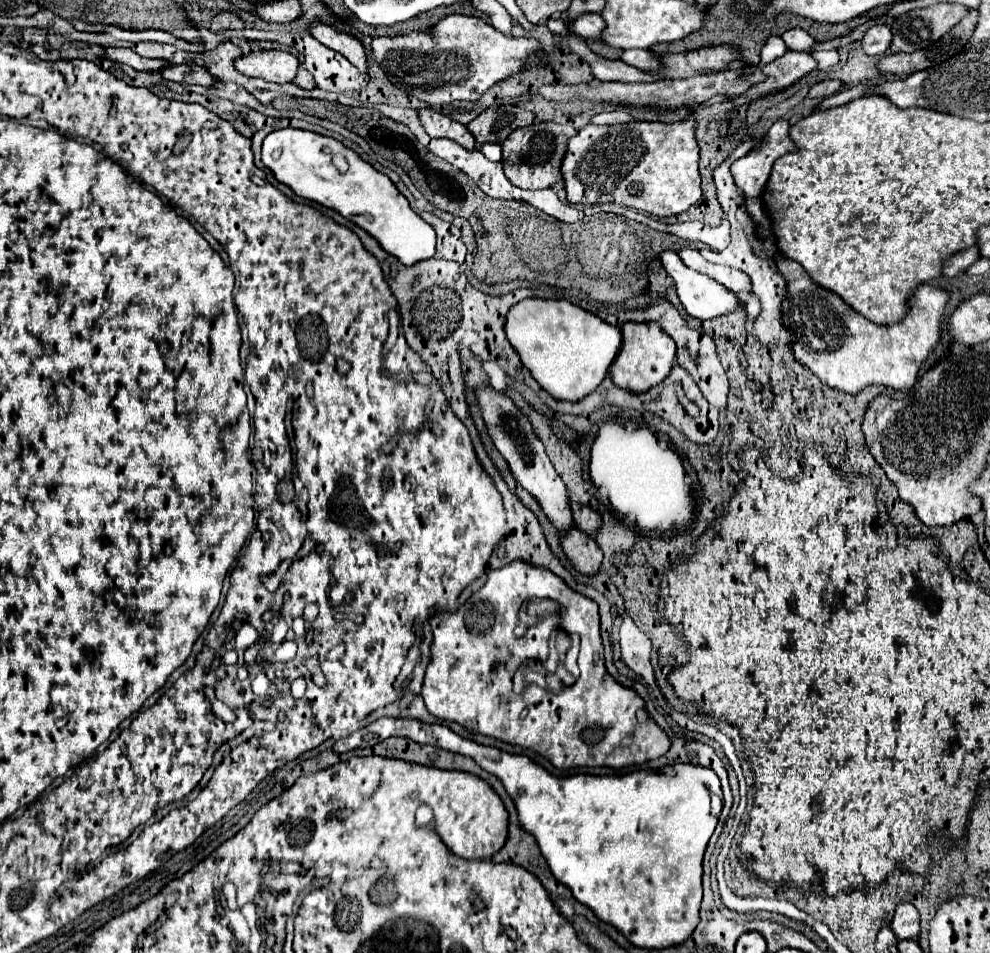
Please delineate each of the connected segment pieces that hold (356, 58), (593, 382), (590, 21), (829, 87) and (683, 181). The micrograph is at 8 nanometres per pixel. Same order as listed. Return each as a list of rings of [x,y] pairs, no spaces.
[[[313,22],[311,24],[311,34],[313,38],[317,38],[323,46],[343,54],[353,66],[357,66],[361,72],[367,72],[367,60],[365,60],[365,52],[363,52],[363,44],[345,34],[345,32],[339,32],[331,26],[323,26],[321,22]]]
[[[521,300],[509,310],[505,332],[539,386],[553,398],[567,402],[577,402],[595,390],[621,350],[621,330],[617,326],[567,300]]]
[[[583,14],[583,18],[577,18],[575,24],[571,24],[571,30],[581,38],[595,40],[595,38],[601,38],[605,30],[605,20],[601,14]]]
[[[825,80],[825,82],[815,84],[809,90],[809,98],[825,98],[825,96],[831,96],[831,94],[835,94],[839,90],[841,90],[841,82],[839,80]]]
[[[695,116],[681,118],[675,124],[627,122],[581,128],[569,138],[561,164],[569,204],[613,202],[653,216],[675,216],[689,210],[701,198],[695,128]]]

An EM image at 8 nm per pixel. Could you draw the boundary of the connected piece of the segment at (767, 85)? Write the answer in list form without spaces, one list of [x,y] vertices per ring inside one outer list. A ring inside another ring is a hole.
[[[787,50],[781,58],[769,64],[761,64],[761,72],[765,74],[765,80],[759,82],[757,86],[751,86],[747,94],[753,98],[753,96],[781,92],[793,86],[797,80],[801,80],[805,74],[809,74],[815,68],[817,68],[817,60],[809,52]]]

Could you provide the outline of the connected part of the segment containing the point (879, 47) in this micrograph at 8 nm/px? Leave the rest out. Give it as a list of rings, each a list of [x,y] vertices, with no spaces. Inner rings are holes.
[[[871,26],[863,36],[863,50],[871,56],[883,54],[891,44],[891,30],[889,26]]]

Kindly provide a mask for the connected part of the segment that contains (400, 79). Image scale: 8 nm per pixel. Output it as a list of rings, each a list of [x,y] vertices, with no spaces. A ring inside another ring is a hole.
[[[453,14],[435,26],[435,36],[425,32],[395,38],[379,36],[373,38],[371,52],[393,86],[429,106],[439,106],[455,100],[479,100],[495,82],[523,70],[525,56],[539,54],[541,46],[533,38],[505,36],[479,18]]]

